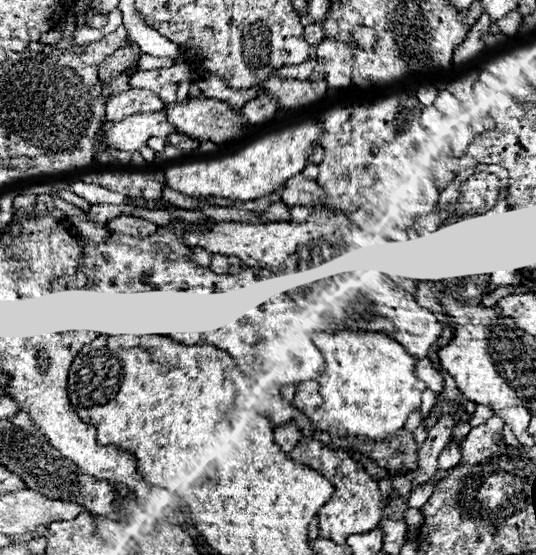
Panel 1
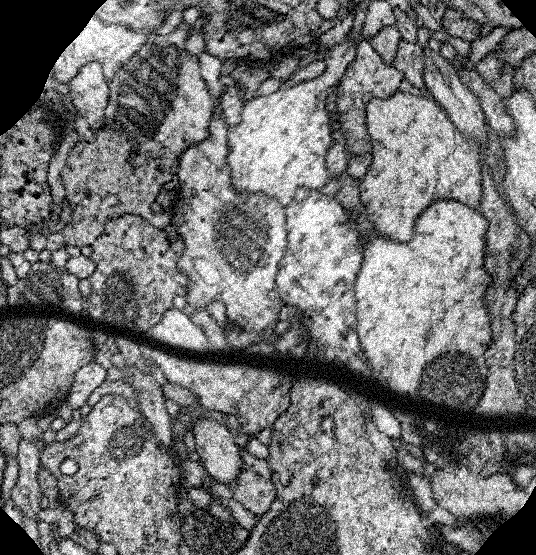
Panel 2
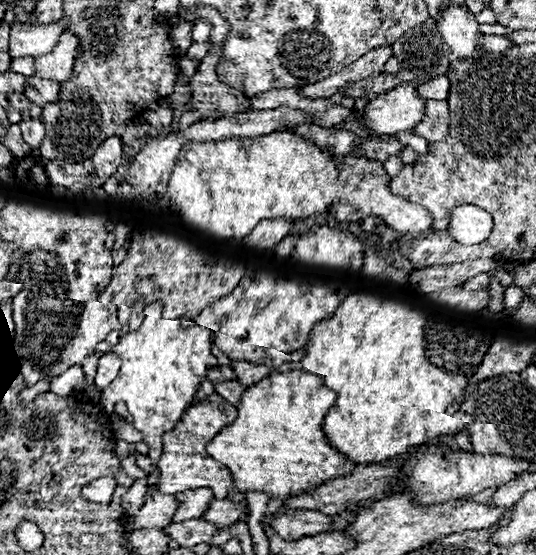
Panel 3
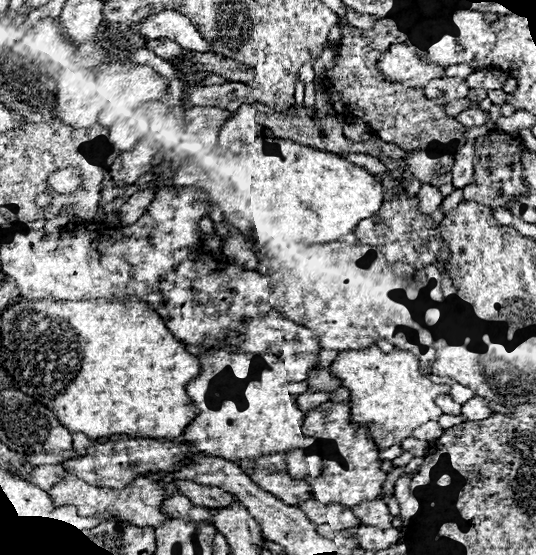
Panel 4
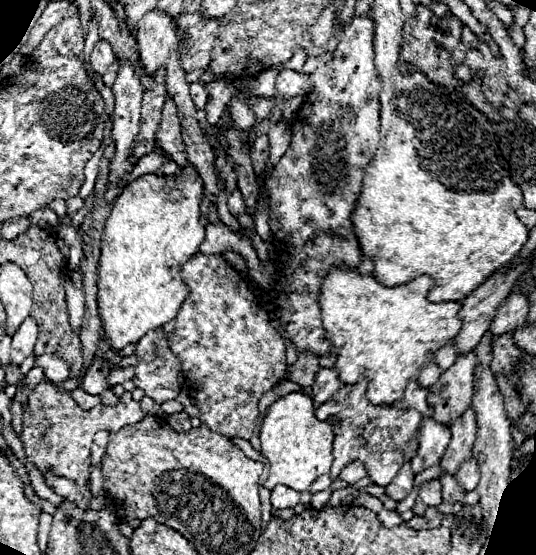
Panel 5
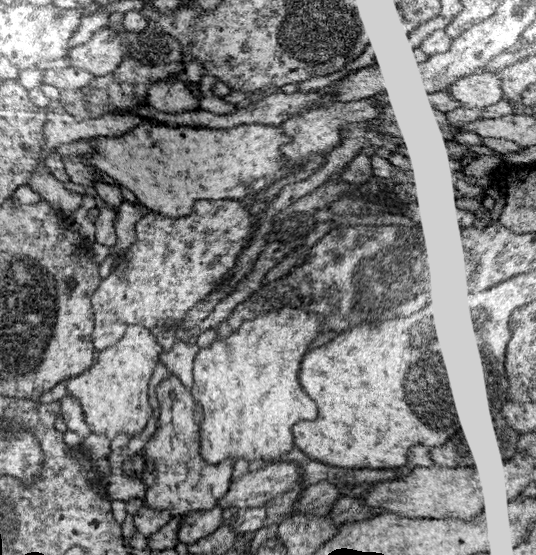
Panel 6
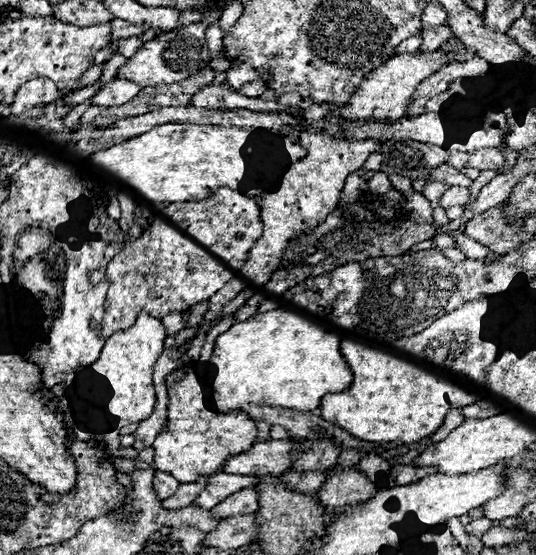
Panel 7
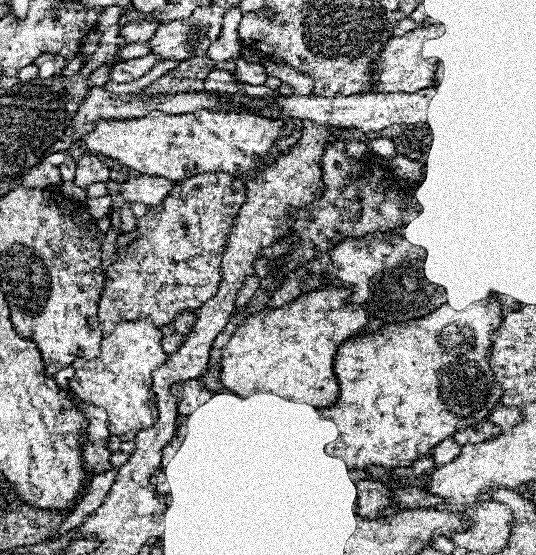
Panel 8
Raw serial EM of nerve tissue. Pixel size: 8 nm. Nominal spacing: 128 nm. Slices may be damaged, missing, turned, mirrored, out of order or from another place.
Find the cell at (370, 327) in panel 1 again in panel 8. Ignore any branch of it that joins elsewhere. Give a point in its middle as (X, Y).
(175, 265)

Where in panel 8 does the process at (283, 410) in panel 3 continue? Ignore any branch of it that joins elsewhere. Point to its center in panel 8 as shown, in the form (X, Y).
(281, 360)

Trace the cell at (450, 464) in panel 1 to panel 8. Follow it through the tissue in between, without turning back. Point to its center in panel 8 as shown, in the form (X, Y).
(120, 380)

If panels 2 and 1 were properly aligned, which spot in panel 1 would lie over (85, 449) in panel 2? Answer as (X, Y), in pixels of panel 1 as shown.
(272, 0)

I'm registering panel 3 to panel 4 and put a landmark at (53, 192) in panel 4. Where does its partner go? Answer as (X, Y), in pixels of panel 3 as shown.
(475, 234)

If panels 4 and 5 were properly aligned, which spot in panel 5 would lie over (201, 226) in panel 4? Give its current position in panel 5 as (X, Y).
(261, 225)

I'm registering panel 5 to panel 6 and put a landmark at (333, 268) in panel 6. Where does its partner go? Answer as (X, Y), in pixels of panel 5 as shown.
(293, 220)

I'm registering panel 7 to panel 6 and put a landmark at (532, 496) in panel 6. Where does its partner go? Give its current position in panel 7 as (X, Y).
(534, 451)

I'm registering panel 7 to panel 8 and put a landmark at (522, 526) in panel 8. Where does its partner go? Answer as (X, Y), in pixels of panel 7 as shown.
(529, 486)

